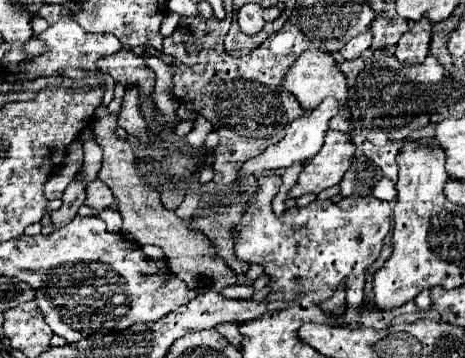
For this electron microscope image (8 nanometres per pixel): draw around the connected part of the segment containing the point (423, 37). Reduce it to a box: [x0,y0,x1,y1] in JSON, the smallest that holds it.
[395,18,431,64]

